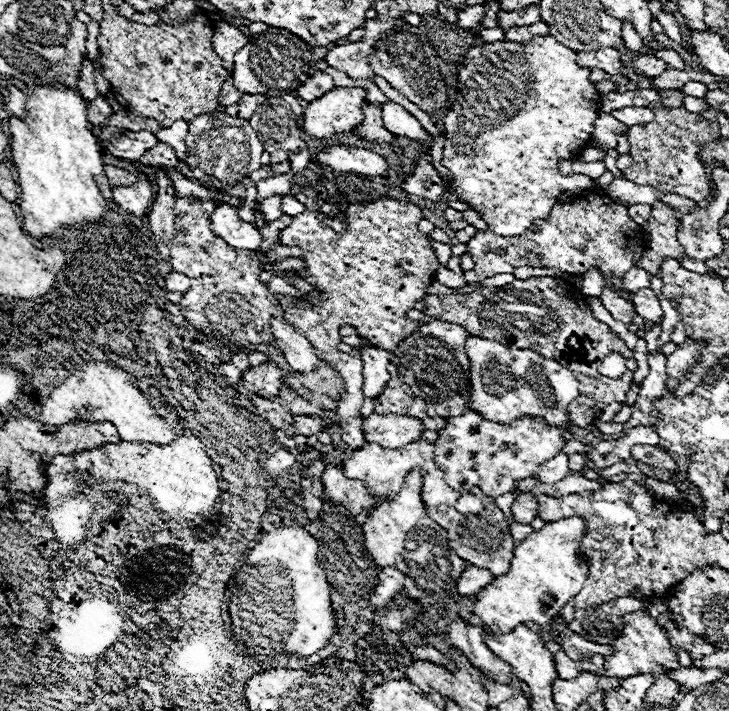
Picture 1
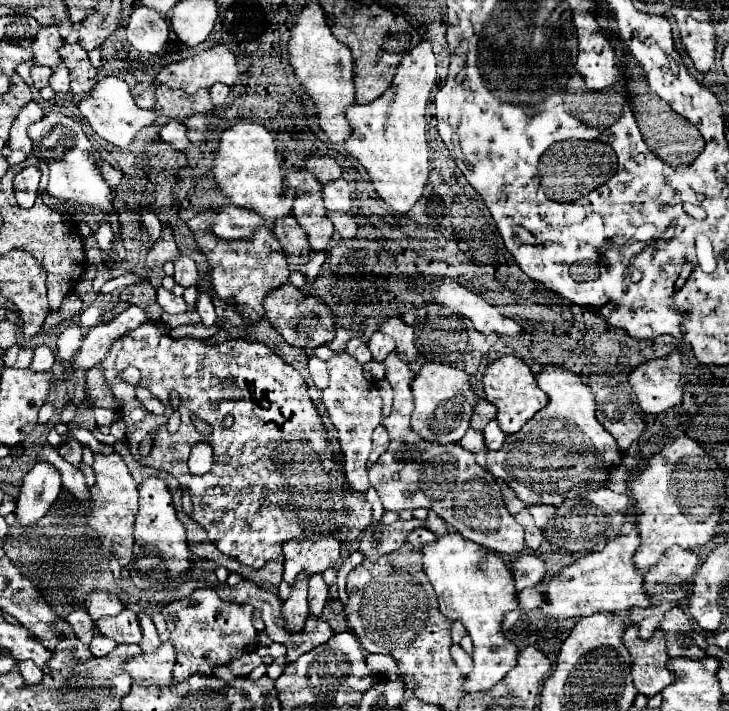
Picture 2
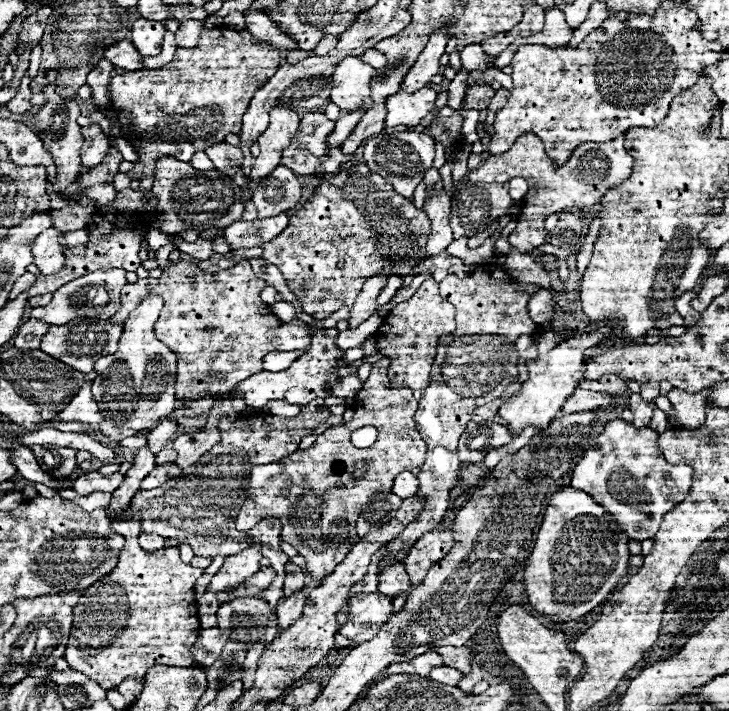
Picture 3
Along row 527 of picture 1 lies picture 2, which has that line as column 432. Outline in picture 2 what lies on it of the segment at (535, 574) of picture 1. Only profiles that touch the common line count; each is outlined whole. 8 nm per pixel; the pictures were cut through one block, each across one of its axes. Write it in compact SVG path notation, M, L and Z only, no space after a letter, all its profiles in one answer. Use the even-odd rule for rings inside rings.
M446 534L438 542L426 544L422 552L424 572L438 594L440 610L452 622L462 622L474 642L474 670L466 676L464 692L474 694L488 690L514 668L518 656L518 646L508 640L502 630L504 614L518 606L514 576L498 554L462 538L460 534Z

